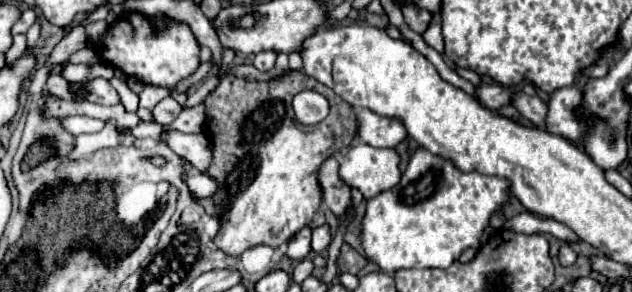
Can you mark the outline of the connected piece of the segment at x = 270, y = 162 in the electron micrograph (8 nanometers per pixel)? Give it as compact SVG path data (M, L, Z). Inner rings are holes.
M290 71L286 77L266 83L250 83L226 75L216 87L216 91L206 97L204 107L210 143L214 145L212 165L208 167L206 175L218 183L218 189L212 197L196 201L204 207L208 215L220 221L220 229L214 237L216 247L228 257L240 257L246 249L256 245L270 245L276 249L292 241L292 237L302 227L312 223L312 217L322 203L320 187L316 187L316 167L320 167L320 163L324 163L328 155L334 155L338 149L352 143L356 135L356 113L332 89L298 71ZM304 89L318 91L330 103L330 115L312 127L298 125L292 111L292 97Z

